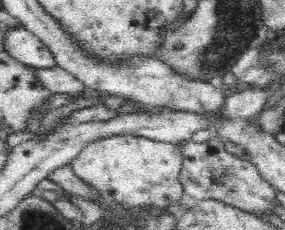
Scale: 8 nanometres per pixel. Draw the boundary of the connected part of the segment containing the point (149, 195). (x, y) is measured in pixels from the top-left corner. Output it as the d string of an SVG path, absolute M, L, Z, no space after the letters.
M116 135L88 144L70 166L74 173L98 191L100 203L122 203L124 207L168 208L182 198L180 172L183 155L179 146L142 136Z

